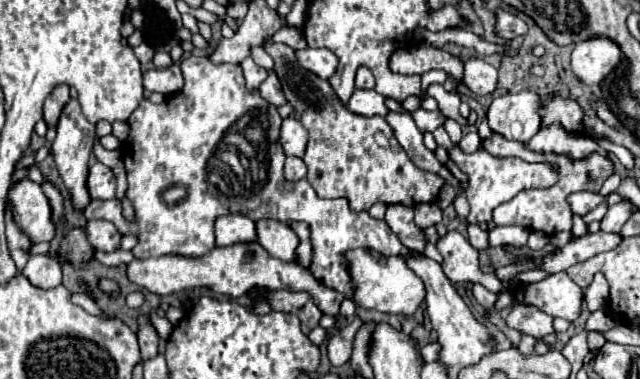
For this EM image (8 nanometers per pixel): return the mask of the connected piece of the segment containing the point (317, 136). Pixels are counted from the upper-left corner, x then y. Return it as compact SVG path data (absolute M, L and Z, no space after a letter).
M266 42L264 50L274 58L274 72L282 82L286 100L300 114L300 122L310 134L304 154L304 162L308 166L306 178L318 196L346 198L354 212L368 210L376 202L414 208L418 204L438 200L444 180L412 164L382 116L366 118L352 114L342 100L334 96L334 88L330 88L328 80L318 80L318 76L296 64L296 56L290 46Z

